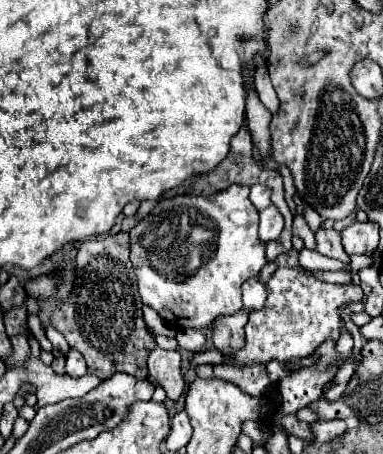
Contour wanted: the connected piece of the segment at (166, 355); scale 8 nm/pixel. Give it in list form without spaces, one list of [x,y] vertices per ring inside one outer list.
[[[153,349],[147,360],[147,379],[163,387],[167,393],[167,399],[177,401],[183,393],[185,379],[183,379],[183,369],[181,369],[181,355],[179,351],[165,351],[165,349]]]

